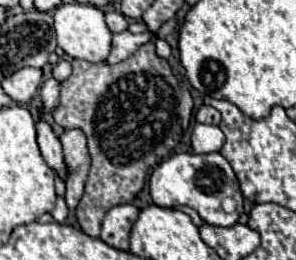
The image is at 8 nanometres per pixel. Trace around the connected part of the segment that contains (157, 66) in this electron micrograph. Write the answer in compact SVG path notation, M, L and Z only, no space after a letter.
M147 42L143 44L133 56L127 60L109 66L109 64L91 64L85 60L69 60L73 64L73 74L61 82L61 96L59 106L51 112L53 120L65 128L79 128L87 136L87 148L91 154L91 170L85 182L83 198L77 206L77 220L81 224L81 230L97 238L101 232L103 216L109 208L117 204L131 202L145 186L145 178L149 170L161 162L163 156L171 152L171 148L181 140L183 132L189 126L191 110L193 110L193 98L189 90L181 86L181 82L171 72L171 66L167 60L159 58L155 54L155 44Z

